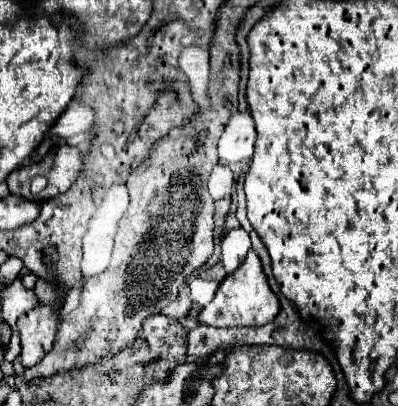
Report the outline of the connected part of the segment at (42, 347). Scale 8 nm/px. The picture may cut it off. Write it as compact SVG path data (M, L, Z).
M37 280L35 284L35 296L37 296L37 306L17 320L19 336L21 336L21 364L23 366L33 366L37 364L53 346L53 338L57 332L57 326L61 322L61 310L53 314L53 294L57 290L49 290L49 282Z

